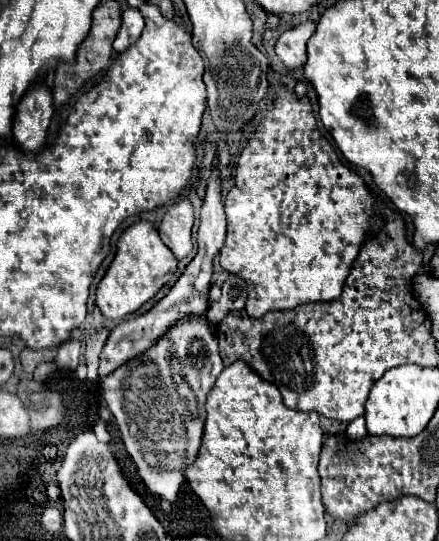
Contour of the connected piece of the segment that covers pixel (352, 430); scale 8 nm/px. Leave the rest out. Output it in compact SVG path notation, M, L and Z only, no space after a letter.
M360 416L350 422L347 427L346 437L351 440L359 440L362 439L367 434L366 426L365 426L365 418L364 416Z

